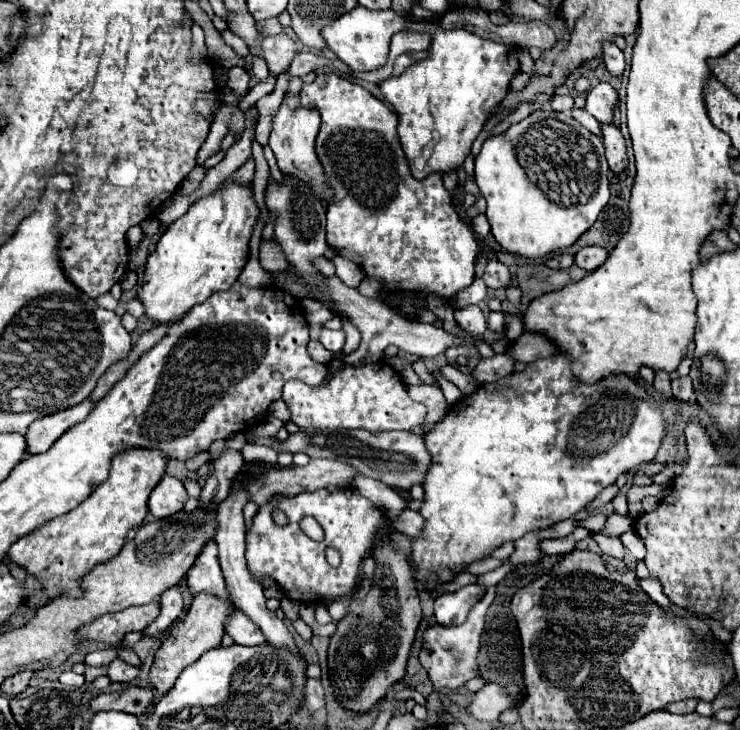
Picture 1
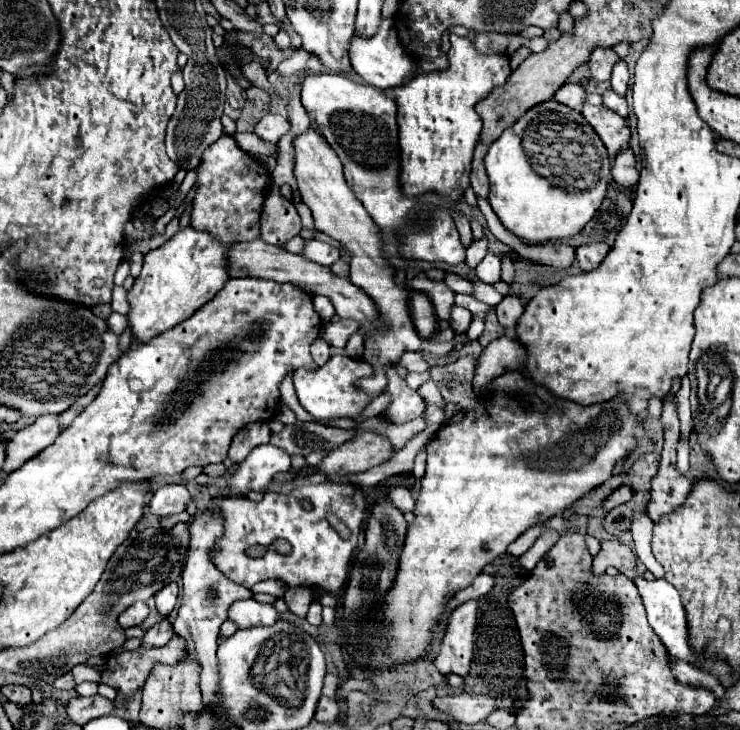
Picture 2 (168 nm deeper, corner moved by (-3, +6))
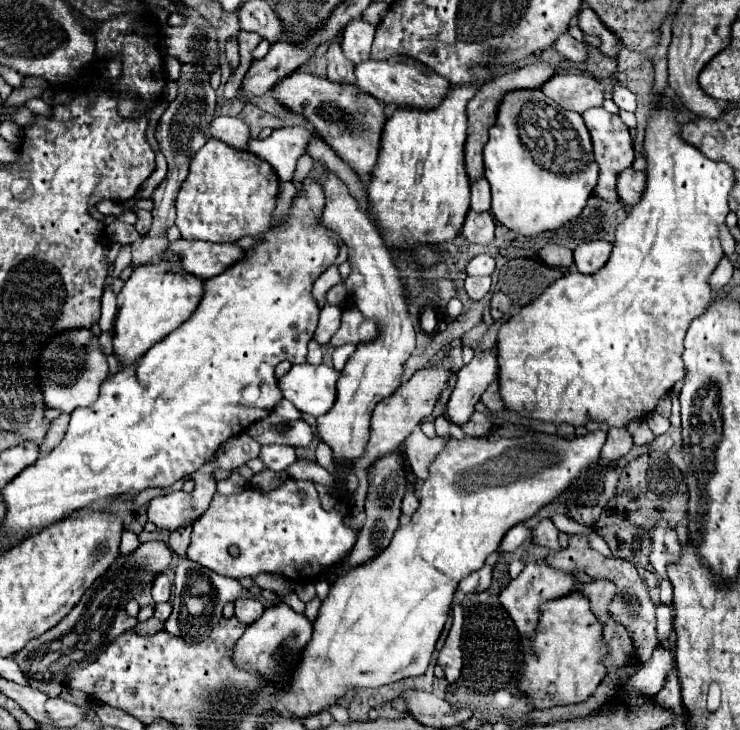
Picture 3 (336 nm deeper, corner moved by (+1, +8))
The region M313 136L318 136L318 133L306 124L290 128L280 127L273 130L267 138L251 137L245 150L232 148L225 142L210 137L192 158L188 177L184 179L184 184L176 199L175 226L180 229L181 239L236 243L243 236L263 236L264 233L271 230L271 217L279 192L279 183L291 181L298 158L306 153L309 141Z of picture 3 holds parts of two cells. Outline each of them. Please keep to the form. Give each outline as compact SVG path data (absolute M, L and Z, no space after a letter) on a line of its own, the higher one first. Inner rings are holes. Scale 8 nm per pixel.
M308 125L280 127L267 138L251 137L246 149L272 166L280 182L291 181L298 158L306 153L311 137L318 133Z
M209 138L196 152L190 162L188 177L180 188L176 199L177 216L175 226L180 229L181 239L201 240L215 243L236 243L243 236L259 236L271 230L271 217L274 212L275 199L279 192L279 179L272 166L245 150L232 148L225 142Z

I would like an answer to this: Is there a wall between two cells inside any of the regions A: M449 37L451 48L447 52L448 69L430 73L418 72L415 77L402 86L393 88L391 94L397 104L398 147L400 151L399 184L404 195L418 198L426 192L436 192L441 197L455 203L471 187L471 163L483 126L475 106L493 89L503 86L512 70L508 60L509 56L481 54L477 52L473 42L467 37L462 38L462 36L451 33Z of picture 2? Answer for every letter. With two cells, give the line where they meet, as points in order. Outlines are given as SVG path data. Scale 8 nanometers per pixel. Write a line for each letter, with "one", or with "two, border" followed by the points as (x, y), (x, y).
A: one

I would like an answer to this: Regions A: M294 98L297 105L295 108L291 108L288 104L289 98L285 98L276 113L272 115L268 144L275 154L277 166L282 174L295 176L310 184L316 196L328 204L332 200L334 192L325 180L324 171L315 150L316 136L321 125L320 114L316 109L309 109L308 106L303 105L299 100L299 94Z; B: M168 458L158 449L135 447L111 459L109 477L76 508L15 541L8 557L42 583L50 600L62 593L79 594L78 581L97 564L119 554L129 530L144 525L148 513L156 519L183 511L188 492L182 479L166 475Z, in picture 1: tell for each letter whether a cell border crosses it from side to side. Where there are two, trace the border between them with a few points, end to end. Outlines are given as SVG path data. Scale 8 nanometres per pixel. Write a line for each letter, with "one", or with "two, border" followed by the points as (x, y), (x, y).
A: one
B: two, border (165, 475), (150, 492), (147, 501), (148, 512)

